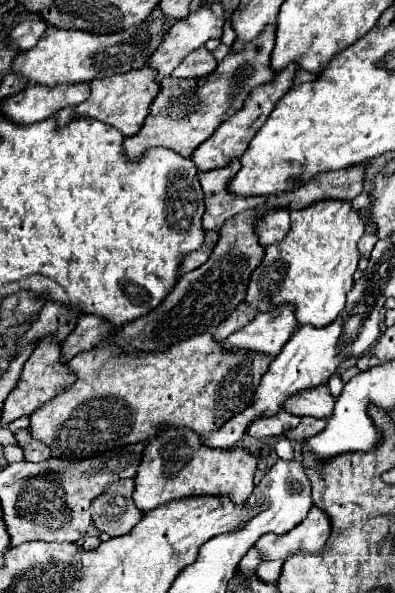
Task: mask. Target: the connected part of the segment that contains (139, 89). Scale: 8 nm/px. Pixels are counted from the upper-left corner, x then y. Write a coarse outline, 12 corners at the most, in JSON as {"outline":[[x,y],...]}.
{"outline":[[149,66],[91,82],[85,102],[59,110],[135,136],[161,90]]}

